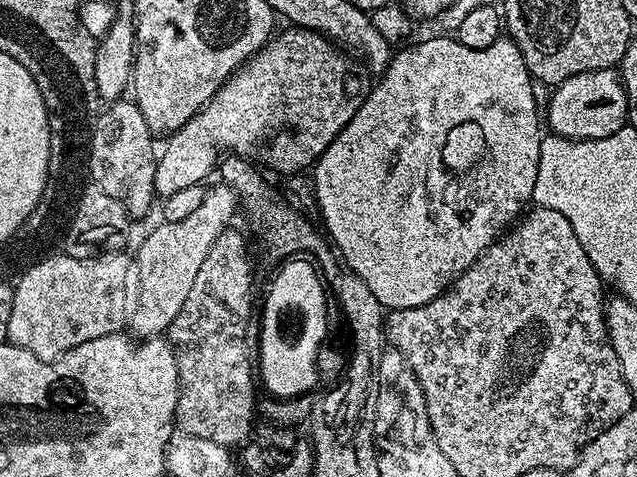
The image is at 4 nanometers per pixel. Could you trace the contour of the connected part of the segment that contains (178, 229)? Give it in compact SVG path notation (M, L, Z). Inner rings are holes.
M219 182L216 188L207 188L205 198L193 214L181 218L181 222L159 222L159 225L139 244L139 253L133 256L133 268L139 272L139 301L134 301L129 312L129 328L136 337L155 338L166 333L173 318L181 314L189 290L193 290L193 281L205 254L217 242L217 238L232 223L235 216L237 197L235 189L228 188L226 183Z

